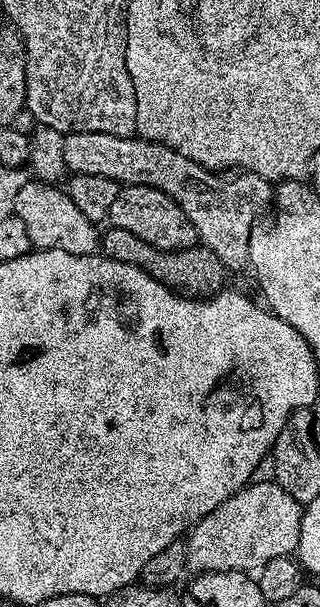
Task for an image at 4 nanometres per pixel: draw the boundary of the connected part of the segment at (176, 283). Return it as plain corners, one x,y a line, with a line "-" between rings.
112,226
106,229
106,232
104,229
99,236
99,248
104,255
112,256
119,262
139,266
144,272
151,274
151,278
173,289
177,295
190,298
212,298
222,291
224,284
221,283
227,275
226,266
204,246
184,248
178,252
164,252
143,242
143,238
135,238
135,234
130,234
127,230
119,230

